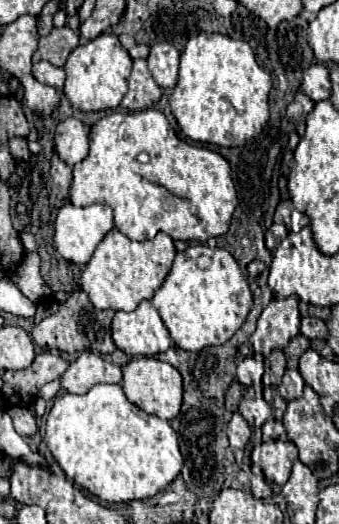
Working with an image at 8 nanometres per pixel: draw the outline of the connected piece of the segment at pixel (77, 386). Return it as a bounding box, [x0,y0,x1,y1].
[61,352,121,394]

